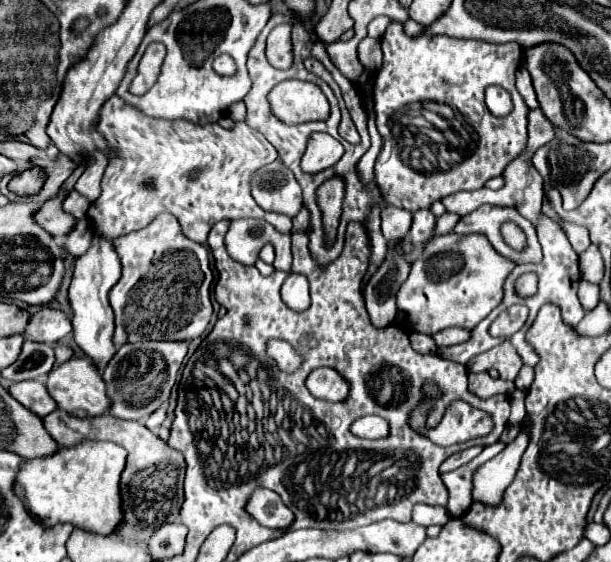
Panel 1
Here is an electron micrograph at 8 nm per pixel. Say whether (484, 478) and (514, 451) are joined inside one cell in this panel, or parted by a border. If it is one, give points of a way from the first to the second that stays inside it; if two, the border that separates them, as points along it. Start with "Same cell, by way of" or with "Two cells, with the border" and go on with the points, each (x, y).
Same cell, by way of (500, 468)

